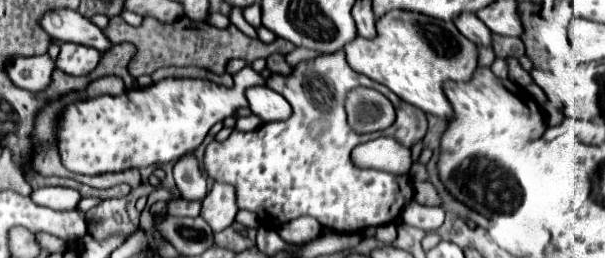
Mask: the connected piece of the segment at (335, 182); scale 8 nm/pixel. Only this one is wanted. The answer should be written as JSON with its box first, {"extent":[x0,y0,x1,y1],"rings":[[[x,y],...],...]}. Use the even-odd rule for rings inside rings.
{"extent":[202,51,426,233],"rings":[[[336,51],[336,53],[330,53],[330,55],[320,55],[320,57],[310,59],[310,61],[302,61],[292,69],[290,75],[272,73],[266,79],[266,87],[274,89],[276,93],[280,93],[282,97],[288,99],[288,103],[292,105],[290,119],[278,121],[278,123],[264,123],[250,133],[242,133],[242,131],[234,129],[224,143],[218,143],[218,141],[208,143],[204,159],[202,159],[202,171],[210,179],[214,179],[216,183],[234,185],[240,209],[248,209],[248,211],[256,213],[258,219],[262,219],[262,223],[266,223],[266,225],[268,223],[284,225],[290,219],[310,215],[310,217],[318,219],[322,227],[328,227],[328,229],[338,231],[338,233],[354,233],[354,231],[362,231],[366,227],[376,227],[376,225],[390,223],[392,221],[392,213],[390,213],[392,205],[394,205],[394,219],[400,215],[400,211],[404,207],[404,201],[410,201],[412,193],[414,193],[410,183],[406,181],[406,197],[404,197],[400,193],[398,177],[394,177],[386,171],[360,169],[352,163],[350,153],[356,145],[366,143],[366,141],[376,139],[376,137],[394,137],[404,147],[412,147],[414,143],[422,141],[424,135],[426,135],[426,115],[424,115],[424,111],[420,111],[418,107],[398,99],[398,95],[394,95],[388,87],[382,87],[380,83],[374,83],[370,77],[358,75],[346,63],[346,57],[342,55],[342,51]],[[354,87],[372,87],[392,101],[396,119],[392,127],[388,127],[388,133],[358,135],[350,129],[350,125],[346,121],[344,101],[346,101],[348,91],[354,89]]]}

